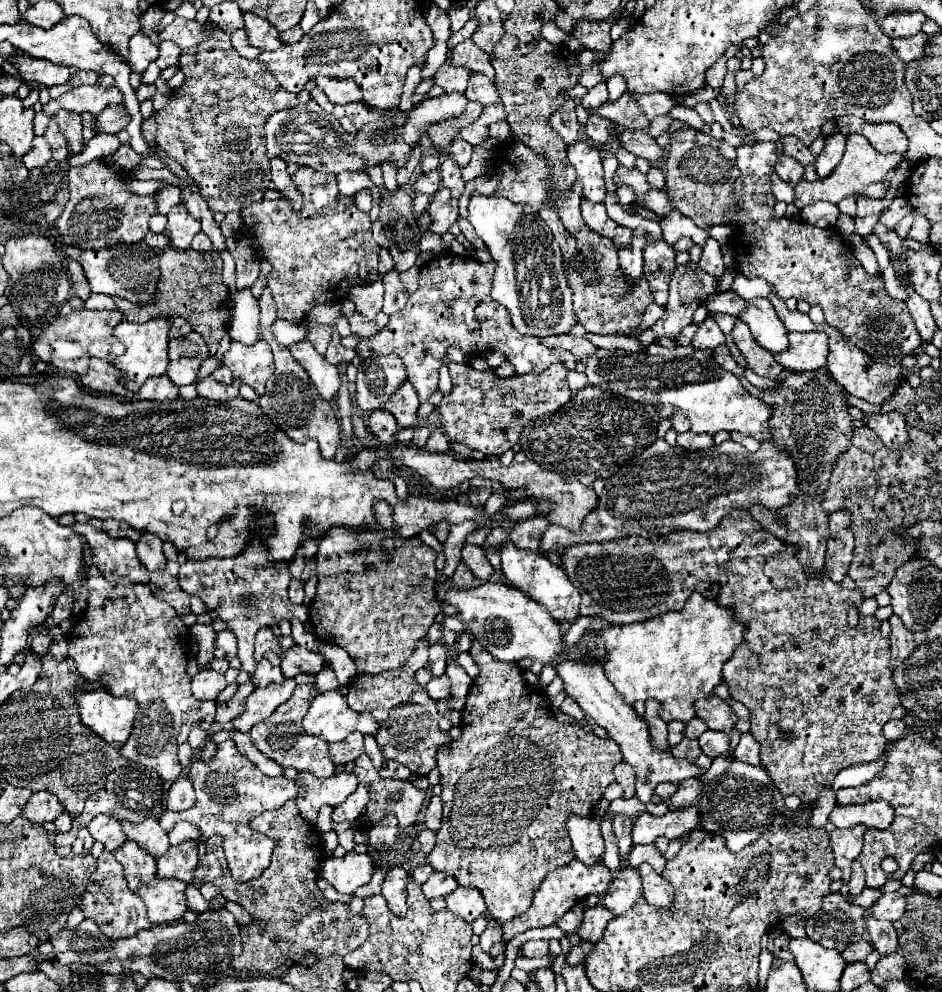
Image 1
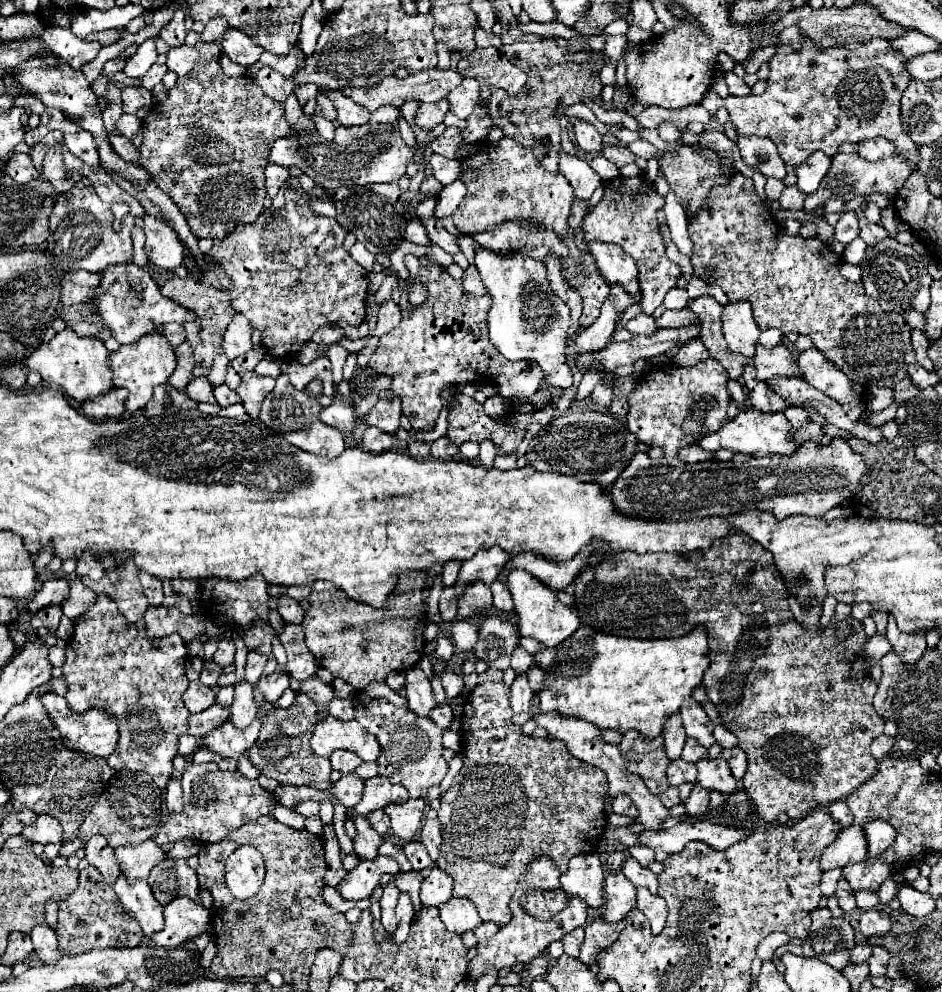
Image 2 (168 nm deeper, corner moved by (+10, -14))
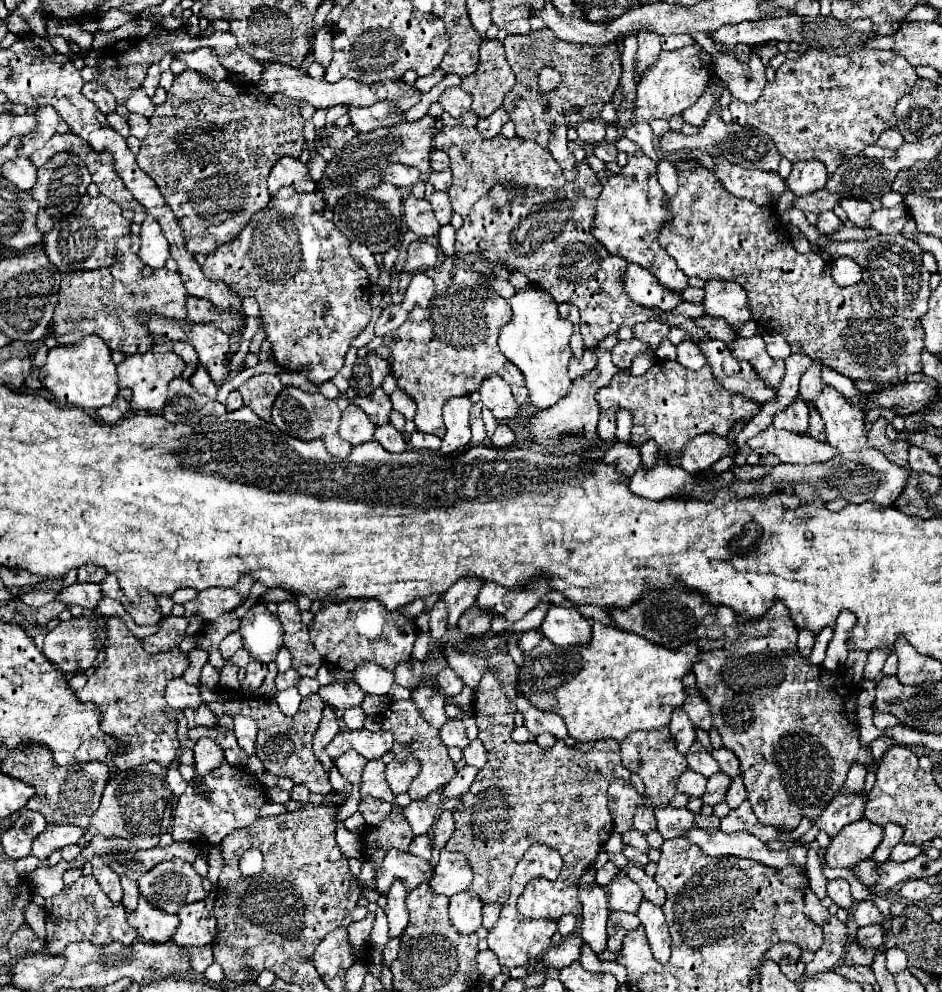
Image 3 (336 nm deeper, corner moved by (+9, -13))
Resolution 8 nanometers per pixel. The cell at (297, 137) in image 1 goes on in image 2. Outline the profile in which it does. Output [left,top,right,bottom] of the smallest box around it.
[268,106,414,190]

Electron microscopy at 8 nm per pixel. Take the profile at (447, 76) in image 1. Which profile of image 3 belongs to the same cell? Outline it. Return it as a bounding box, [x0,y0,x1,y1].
[315,115,435,207]

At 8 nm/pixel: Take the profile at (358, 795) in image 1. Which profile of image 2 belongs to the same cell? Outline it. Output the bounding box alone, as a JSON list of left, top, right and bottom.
[352,776,392,816]

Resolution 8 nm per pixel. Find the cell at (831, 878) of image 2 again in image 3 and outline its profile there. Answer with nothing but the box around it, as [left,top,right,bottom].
[857,861,877,885]

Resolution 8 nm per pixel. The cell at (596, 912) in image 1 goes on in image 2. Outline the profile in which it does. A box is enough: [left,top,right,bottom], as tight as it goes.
[578,918,624,966]

